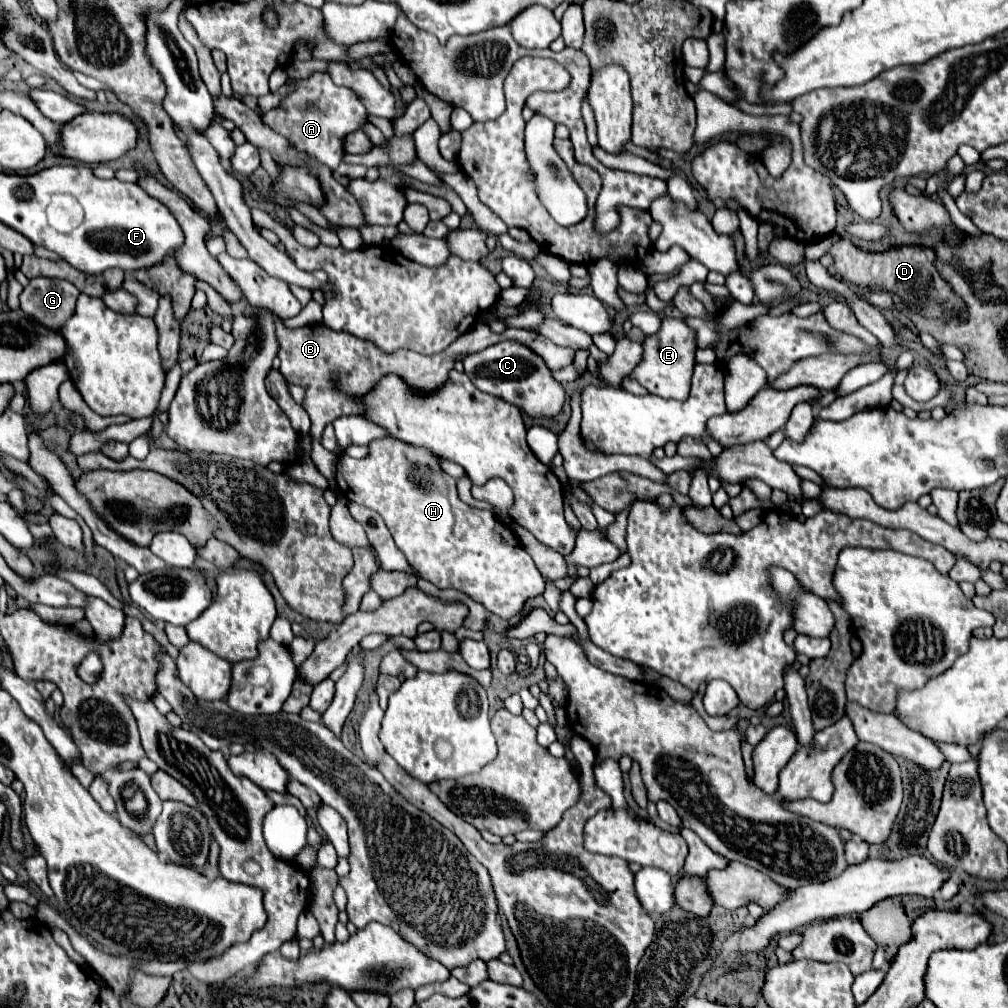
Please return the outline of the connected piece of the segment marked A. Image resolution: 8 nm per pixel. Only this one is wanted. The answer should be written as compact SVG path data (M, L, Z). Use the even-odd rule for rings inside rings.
M315 72L307 80L295 80L297 90L283 100L283 108L271 110L263 116L263 122L287 136L295 150L307 152L335 170L343 158L343 136L357 130L367 120L365 106L349 88L335 86L325 72Z

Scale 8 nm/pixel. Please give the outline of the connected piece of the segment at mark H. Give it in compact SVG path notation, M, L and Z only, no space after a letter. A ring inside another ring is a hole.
M391 436L373 440L369 444L369 454L365 458L361 460L349 456L339 458L335 480L339 490L345 492L347 500L365 504L367 508L381 514L397 548L405 554L407 562L417 570L419 578L433 582L437 588L461 590L469 594L473 600L485 604L487 610L495 612L501 618L511 618L523 608L523 604L529 598L543 594L545 578L537 570L531 556L523 552L515 534L507 530L507 526L499 522L493 512L477 510L461 502L457 496L455 478L451 478L449 486L447 474L441 470L439 464L439 456L435 456L429 448L413 446Z

